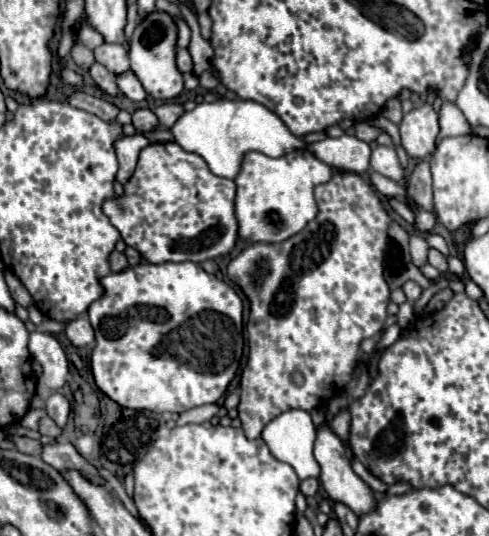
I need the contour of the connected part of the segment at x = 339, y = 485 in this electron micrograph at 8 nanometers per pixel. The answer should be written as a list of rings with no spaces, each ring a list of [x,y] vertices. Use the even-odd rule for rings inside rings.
[[[324,424],[320,430],[318,430],[318,436],[316,436],[316,444],[314,444],[314,456],[316,456],[316,462],[320,464],[320,484],[322,488],[326,490],[328,498],[332,502],[338,502],[338,504],[346,504],[356,516],[362,516],[362,512],[370,512],[370,508],[374,508],[374,504],[378,504],[378,500],[374,498],[374,492],[372,488],[352,470],[350,466],[350,460],[346,458],[346,450],[344,450],[344,444],[340,442],[340,438],[328,428],[328,424]]]

